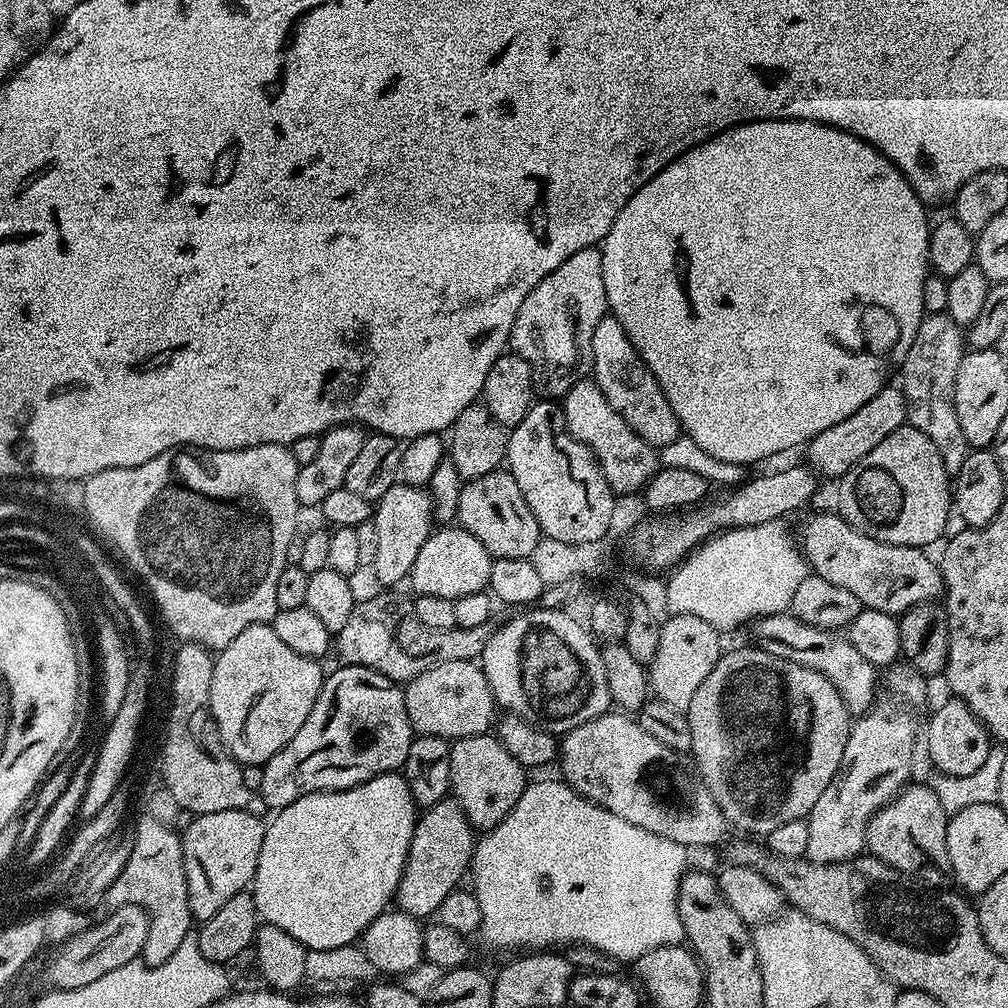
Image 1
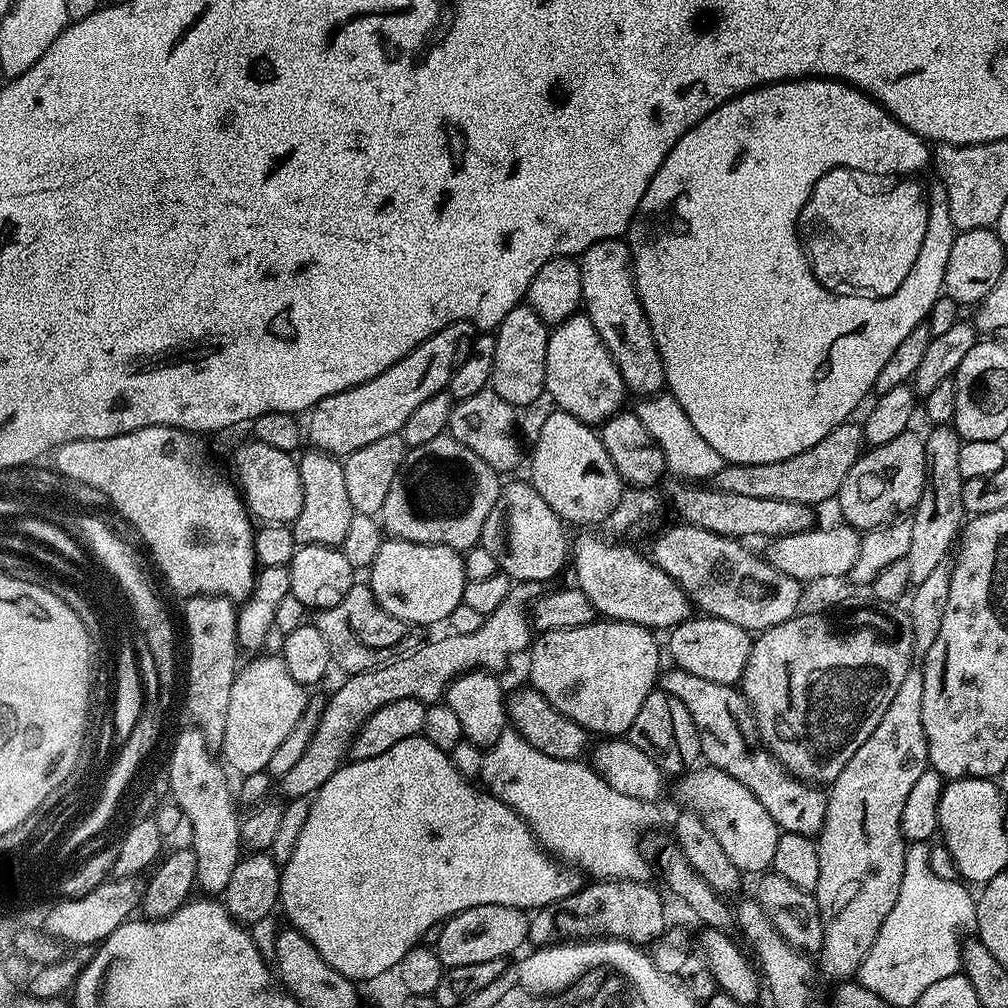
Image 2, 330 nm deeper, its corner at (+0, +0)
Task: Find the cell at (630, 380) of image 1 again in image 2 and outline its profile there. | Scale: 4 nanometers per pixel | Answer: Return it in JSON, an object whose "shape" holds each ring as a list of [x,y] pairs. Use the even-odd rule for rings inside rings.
{"shape":[[[623,239],[594,242],[586,249],[578,260],[582,274],[583,303],[586,314],[591,317],[604,345],[614,358],[618,370],[624,379],[625,389],[629,393],[637,392],[637,397],[655,396],[665,387],[664,367],[658,354],[658,346],[654,342],[654,334],[650,330],[650,322],[644,313],[640,295],[636,289],[636,277],[632,275],[632,250]]]}

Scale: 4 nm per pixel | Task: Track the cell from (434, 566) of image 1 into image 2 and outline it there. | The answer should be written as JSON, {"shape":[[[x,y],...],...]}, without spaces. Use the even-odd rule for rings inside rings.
{"shape":[[[384,538],[381,542],[380,549],[377,552],[377,556],[374,558],[371,564],[371,567],[367,569],[366,575],[368,575],[368,577],[366,577],[366,583],[368,587],[372,589],[374,598],[380,603],[382,610],[386,610],[386,614],[390,614],[394,618],[403,620],[404,623],[409,626],[421,626],[420,624],[436,624],[439,622],[439,620],[442,620],[442,622],[447,621],[454,608],[461,604],[464,599],[464,586],[466,583],[464,579],[464,557],[459,551],[457,551],[457,549],[447,548],[441,544],[415,544],[409,540]]]}

